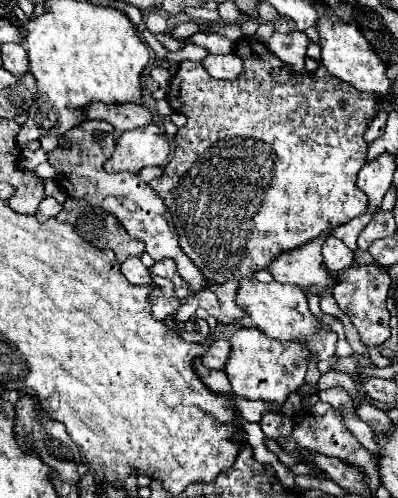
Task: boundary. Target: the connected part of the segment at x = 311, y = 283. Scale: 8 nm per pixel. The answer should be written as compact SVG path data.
M320 234L312 242L306 242L304 246L282 252L278 258L274 258L268 264L268 272L278 282L294 284L294 286L300 286L302 290L310 290L314 294L324 292L326 288L330 288L334 284L322 266L320 248L326 238L328 238L328 234Z

